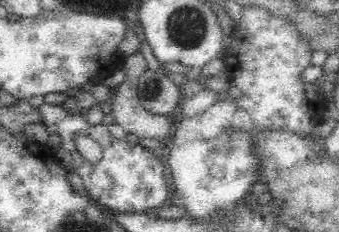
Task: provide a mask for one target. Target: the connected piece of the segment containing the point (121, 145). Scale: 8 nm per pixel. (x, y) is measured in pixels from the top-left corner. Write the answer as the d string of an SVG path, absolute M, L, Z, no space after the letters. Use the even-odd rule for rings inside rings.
M42 104L38 108L40 122L44 126L56 124L58 136L62 138L62 152L74 156L74 170L84 182L84 190L88 198L92 200L94 208L102 208L106 212L126 212L126 214L146 214L148 208L164 208L168 200L168 178L164 174L164 164L154 152L146 152L140 146L130 146L124 140L116 140L108 126L96 124L92 126L88 122L88 112L90 110L80 110L80 112L70 112L64 106L52 106L52 104ZM72 134L84 134L98 142L98 146L104 150L104 158L98 166L90 166L80 154L76 144L72 142Z

